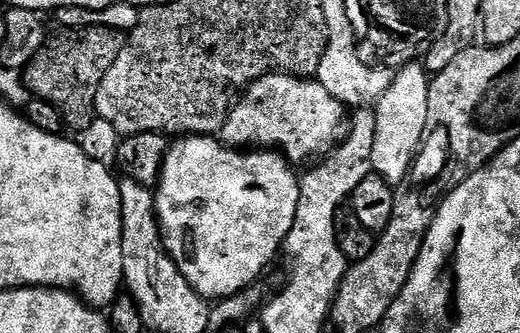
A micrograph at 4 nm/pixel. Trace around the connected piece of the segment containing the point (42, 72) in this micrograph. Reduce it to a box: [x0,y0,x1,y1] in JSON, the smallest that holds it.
[26,26,125,132]

